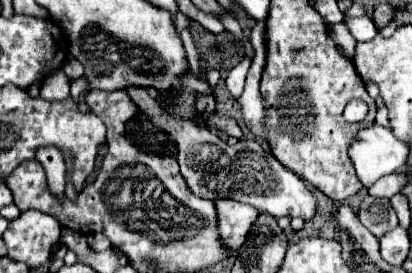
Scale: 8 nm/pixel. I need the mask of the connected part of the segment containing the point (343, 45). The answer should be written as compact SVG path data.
M341 22L341 24L331 24L329 26L329 32L335 40L335 44L341 48L341 52L347 56L347 58L353 58L353 50L355 50L355 38L351 36L351 32L347 30L347 26Z

